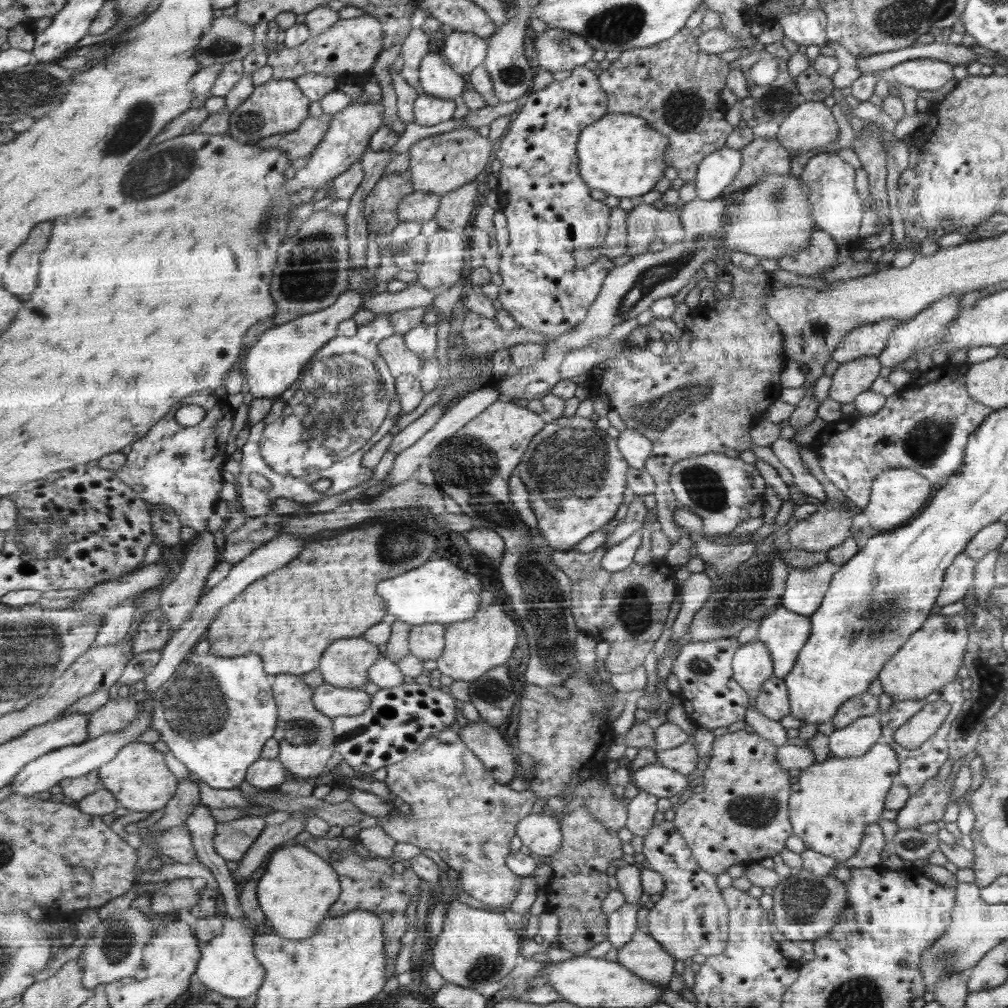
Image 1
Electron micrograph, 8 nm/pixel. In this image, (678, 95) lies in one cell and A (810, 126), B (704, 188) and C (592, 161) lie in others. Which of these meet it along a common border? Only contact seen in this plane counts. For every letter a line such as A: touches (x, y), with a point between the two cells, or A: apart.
A: apart
B: touches (703, 158)
C: touches (646, 121)

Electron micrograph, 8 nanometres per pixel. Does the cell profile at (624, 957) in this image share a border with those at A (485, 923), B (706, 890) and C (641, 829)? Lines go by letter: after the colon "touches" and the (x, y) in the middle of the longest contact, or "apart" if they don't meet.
A: apart
B: touches (660, 945)
C: apart

